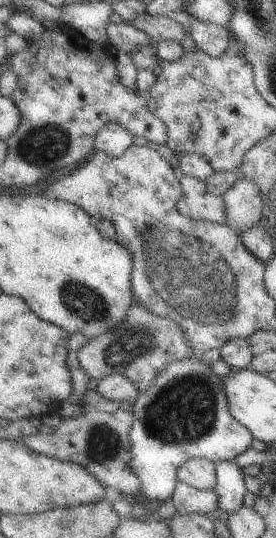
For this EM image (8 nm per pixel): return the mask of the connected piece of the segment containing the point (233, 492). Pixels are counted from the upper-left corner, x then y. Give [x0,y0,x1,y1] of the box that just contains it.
[217,461,254,520]

